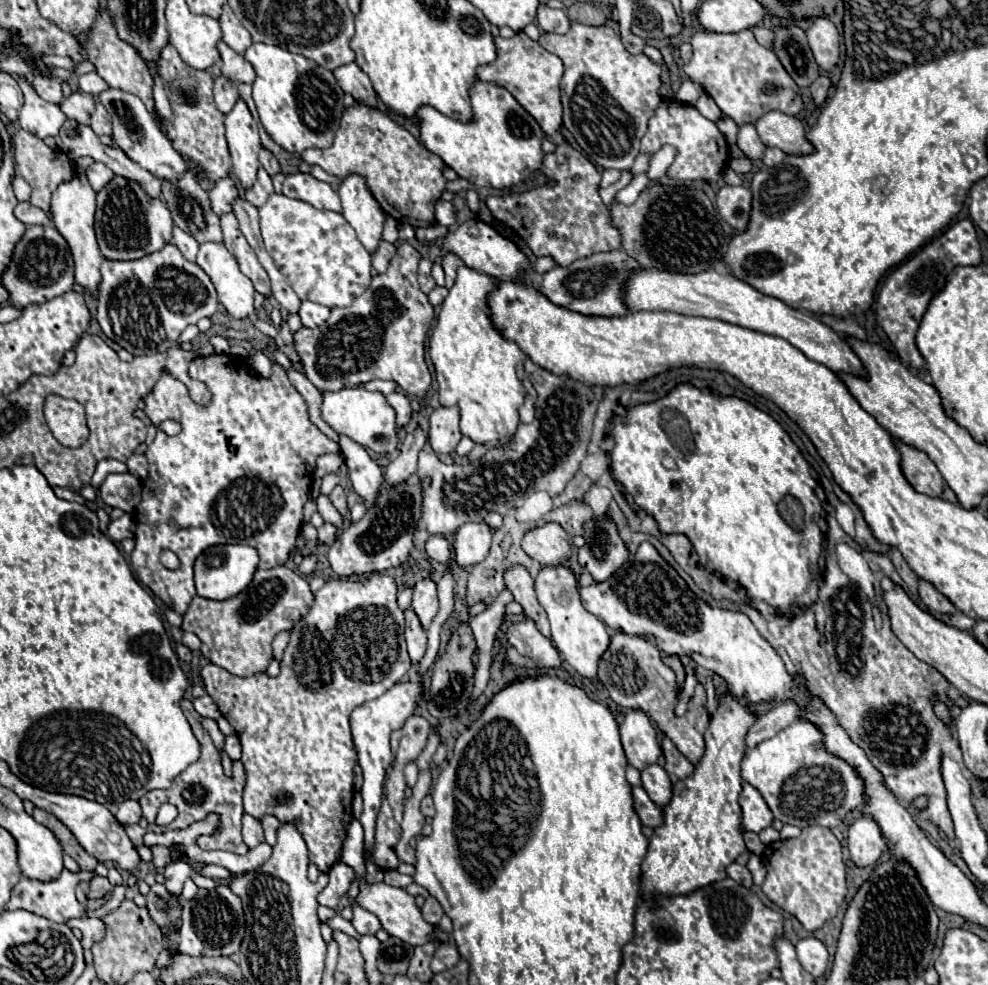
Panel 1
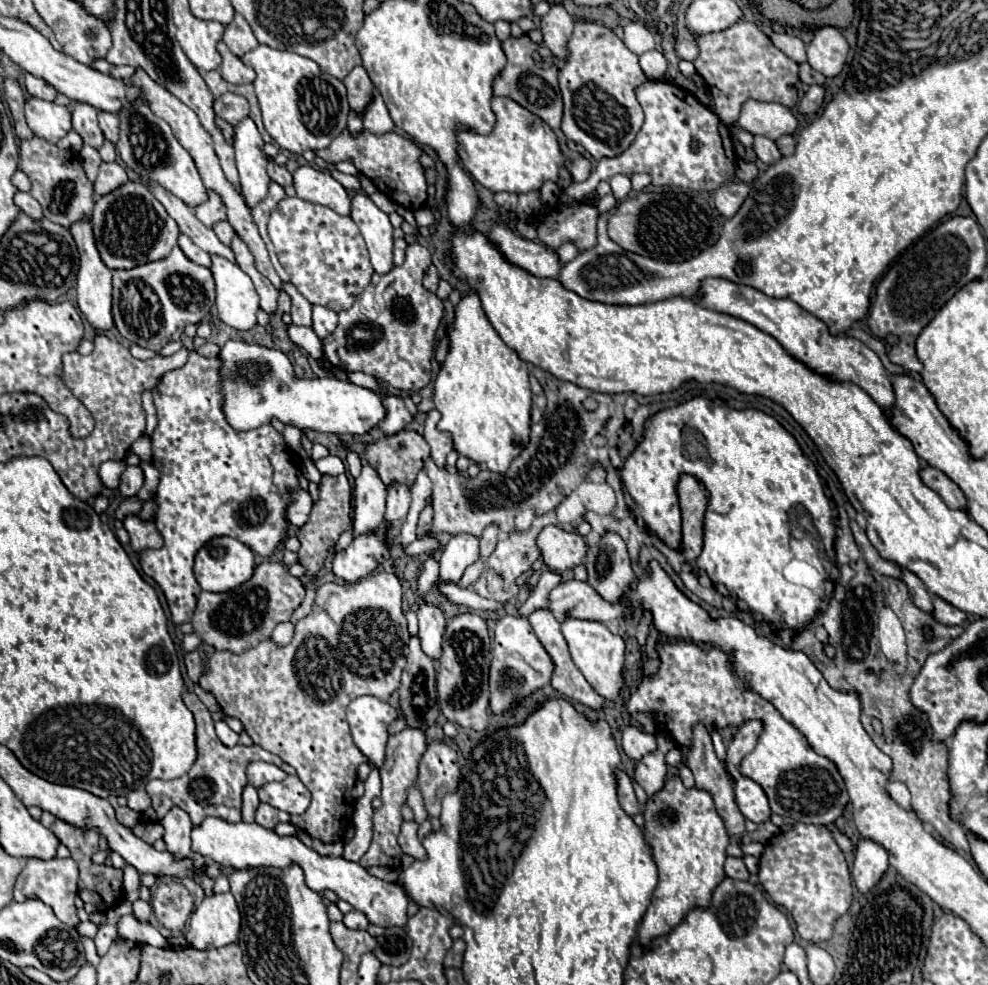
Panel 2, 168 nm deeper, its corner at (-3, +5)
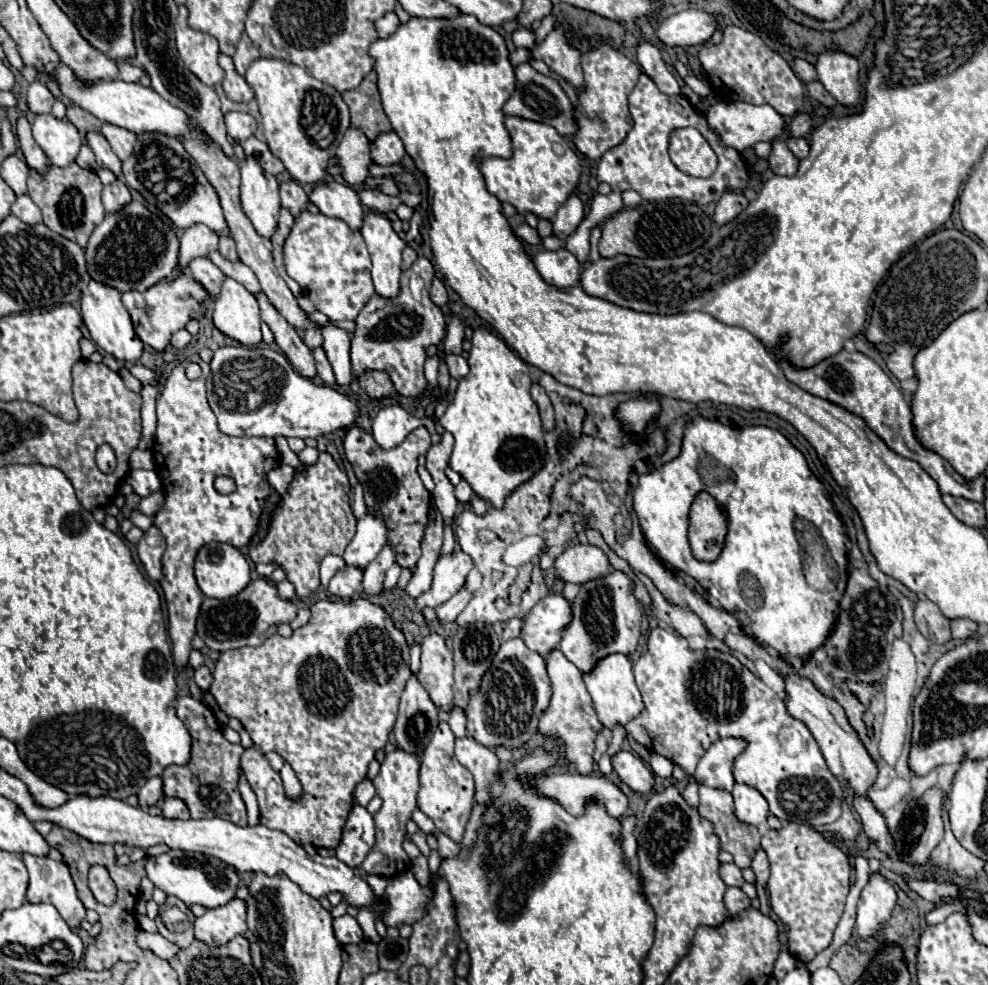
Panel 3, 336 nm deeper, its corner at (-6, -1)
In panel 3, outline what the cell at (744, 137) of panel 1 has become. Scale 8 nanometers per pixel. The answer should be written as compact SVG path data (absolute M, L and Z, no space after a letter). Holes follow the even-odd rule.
M784 140L772 142L772 152L768 156L770 170L780 176L792 176L798 170L798 158L786 148Z

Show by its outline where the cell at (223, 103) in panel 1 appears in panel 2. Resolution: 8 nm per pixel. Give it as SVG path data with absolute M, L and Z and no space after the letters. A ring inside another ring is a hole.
M227 92L215 100L215 114L231 126L237 126L243 118L249 116L249 104L243 96Z

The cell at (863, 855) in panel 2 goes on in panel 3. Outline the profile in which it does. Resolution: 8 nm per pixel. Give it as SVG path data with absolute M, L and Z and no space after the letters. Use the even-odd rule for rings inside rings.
M880 872L870 874L868 884L862 888L858 902L856 928L860 938L868 938L874 932L878 932L878 928L886 924L886 920L890 918L896 902L898 902L896 888Z

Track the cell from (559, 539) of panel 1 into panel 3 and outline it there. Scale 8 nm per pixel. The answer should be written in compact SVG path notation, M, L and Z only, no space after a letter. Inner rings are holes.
M582 542L566 546L562 554L556 556L554 568L564 582L576 582L576 584L584 584L610 572L606 554L600 548Z

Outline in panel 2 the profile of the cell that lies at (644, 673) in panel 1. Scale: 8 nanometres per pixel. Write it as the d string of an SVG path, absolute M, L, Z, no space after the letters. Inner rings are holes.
M703 724L695 726L695 730L693 730L693 746L691 746L689 752L687 752L685 764L691 768L691 772L693 772L693 776L695 776L695 786L697 786L699 790L707 790L707 792L713 796L717 814L723 818L725 828L727 828L727 834L729 834L733 840L741 842L741 838L745 836L745 818L743 818L743 814L741 814L739 808L737 808L735 794L733 794L733 786L731 786L731 782L729 782L729 778L727 778L727 772L723 770L719 758L715 756L711 736L709 736L709 732L707 732L707 728L705 728Z

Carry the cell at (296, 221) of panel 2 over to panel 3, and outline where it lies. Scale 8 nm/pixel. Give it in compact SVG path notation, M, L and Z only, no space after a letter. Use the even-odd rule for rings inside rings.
M302 210L284 240L282 260L288 276L300 284L302 294L332 322L354 320L354 316L358 316L364 304L374 296L374 284L370 278L372 262L362 234L338 218Z

